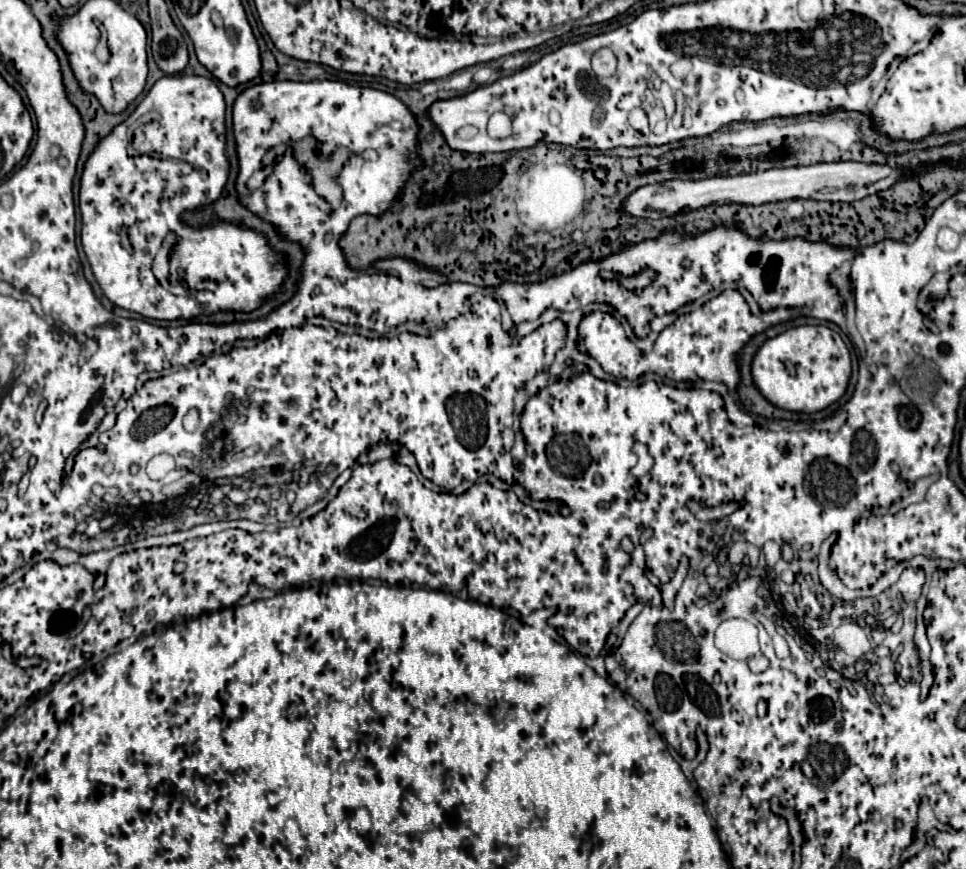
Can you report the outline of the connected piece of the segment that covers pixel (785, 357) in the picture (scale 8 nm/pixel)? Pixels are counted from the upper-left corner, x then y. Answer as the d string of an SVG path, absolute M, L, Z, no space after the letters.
M802 325L768 339L752 363L752 377L760 393L780 409L816 413L838 401L852 373L850 351L842 337L824 325Z

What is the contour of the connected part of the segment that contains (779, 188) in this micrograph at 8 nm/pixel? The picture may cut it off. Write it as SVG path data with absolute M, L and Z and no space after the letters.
M856 161L842 163L818 163L808 167L768 169L758 173L742 173L736 177L708 177L700 181L672 179L656 185L644 185L636 189L624 203L624 211L634 217L660 219L676 215L678 211L690 211L710 205L766 205L788 199L818 199L818 201L856 201L878 191L892 187L904 175L892 165L864 165Z

